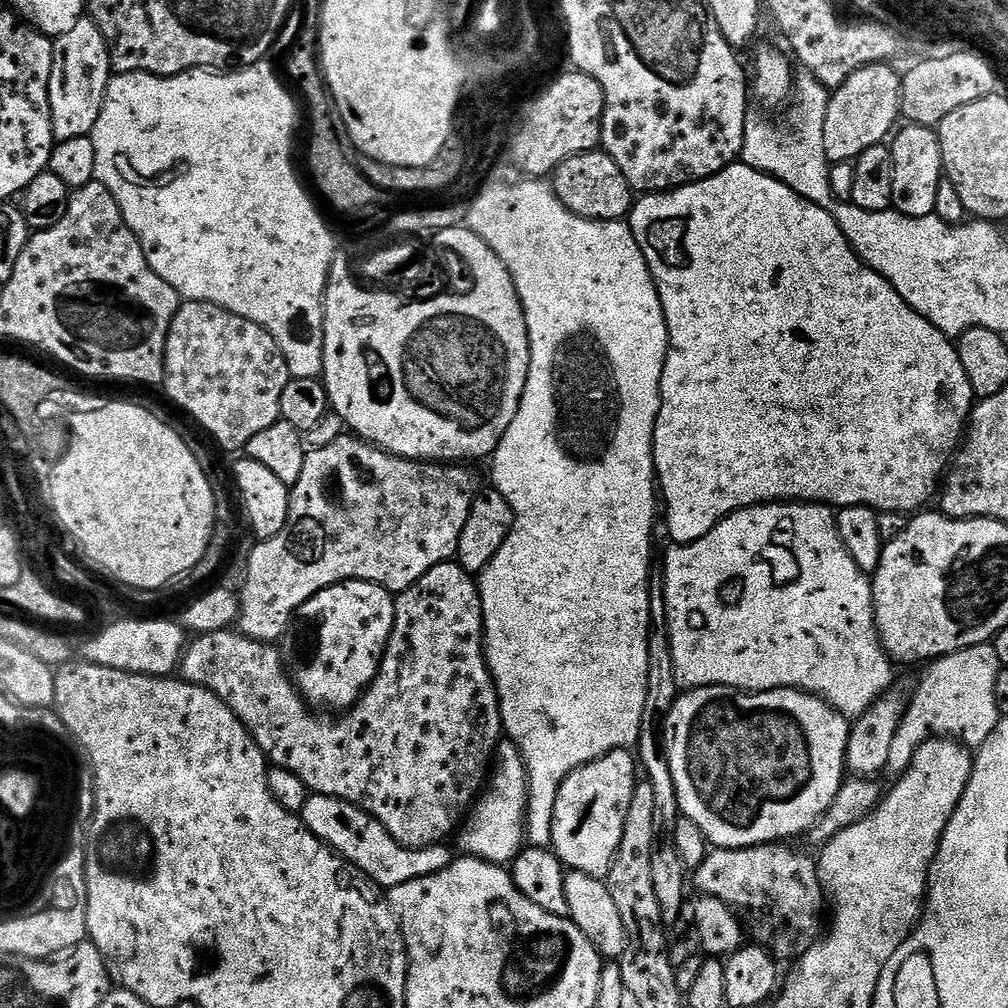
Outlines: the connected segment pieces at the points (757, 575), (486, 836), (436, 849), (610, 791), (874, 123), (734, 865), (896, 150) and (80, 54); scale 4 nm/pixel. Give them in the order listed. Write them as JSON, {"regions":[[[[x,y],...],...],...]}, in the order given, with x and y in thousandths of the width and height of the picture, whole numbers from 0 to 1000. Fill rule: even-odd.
{"regions":[[[[775,498],[772,500],[752,500],[748,504],[736,504],[724,509],[718,516],[705,524],[688,540],[673,540],[664,543],[659,552],[659,588],[663,606],[663,624],[669,649],[671,674],[680,684],[716,681],[732,683],[735,687],[763,687],[769,683],[792,683],[824,698],[830,706],[842,712],[850,712],[863,704],[868,694],[886,682],[886,656],[873,637],[869,624],[867,593],[862,568],[856,567],[843,554],[835,534],[831,530],[829,508],[820,500],[800,500],[797,498]]],[[[500,732],[492,739],[486,773],[455,822],[457,846],[473,853],[485,853],[487,857],[507,858],[521,840],[523,812],[524,765],[511,738]]],[[[307,789],[300,813],[303,819],[314,831],[322,834],[330,845],[362,865],[369,876],[377,878],[382,883],[394,881],[399,875],[413,873],[416,869],[438,865],[450,852],[450,846],[440,835],[429,837],[426,841],[400,841],[367,807],[330,790]]],[[[622,742],[603,746],[589,756],[570,762],[558,776],[550,800],[546,841],[561,862],[602,870],[618,835],[622,805],[632,777],[633,754]]],[[[884,63],[864,63],[839,77],[833,87],[821,96],[817,144],[825,163],[848,161],[863,145],[878,142],[894,118],[893,81],[894,72],[885,68]]],[[[771,835],[753,837],[751,841],[710,841],[688,865],[693,884],[742,908],[745,932],[747,929],[753,939],[774,954],[789,953],[814,932],[813,908],[819,894],[811,854],[782,840],[786,839]]],[[[898,122],[896,126],[883,139],[885,156],[887,157],[885,206],[903,216],[919,216],[927,211],[931,181],[938,178],[933,132],[929,127],[920,127],[914,123]]],[[[89,18],[79,19],[73,26],[73,30],[65,30],[65,34],[55,37],[52,45],[52,68],[48,92],[52,110],[52,138],[56,143],[69,141],[69,137],[90,135],[97,121],[97,113],[101,113],[105,89],[112,74],[105,38],[101,38],[101,30],[97,30],[97,26]]]]}

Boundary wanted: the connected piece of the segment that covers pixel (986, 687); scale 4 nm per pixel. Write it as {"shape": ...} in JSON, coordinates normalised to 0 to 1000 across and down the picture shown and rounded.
{"shape":[[[987,638],[971,639],[942,651],[934,651],[932,655],[922,658],[920,663],[921,668],[913,675],[913,684],[903,690],[901,705],[891,720],[887,740],[883,740],[881,762],[889,768],[900,764],[909,745],[921,734],[939,732],[950,734],[961,743],[971,743],[978,732],[986,728],[994,713],[988,691],[994,660]]]}

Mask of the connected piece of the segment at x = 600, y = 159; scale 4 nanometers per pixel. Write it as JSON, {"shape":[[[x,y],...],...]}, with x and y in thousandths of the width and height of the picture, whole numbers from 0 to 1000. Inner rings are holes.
{"shape":[[[598,149],[578,151],[569,157],[562,157],[552,166],[546,176],[548,188],[552,194],[569,212],[582,218],[618,219],[627,209],[629,191],[621,181],[613,161]]]}

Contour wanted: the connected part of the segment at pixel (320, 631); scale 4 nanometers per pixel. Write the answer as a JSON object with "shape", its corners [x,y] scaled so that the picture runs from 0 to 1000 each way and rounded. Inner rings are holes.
{"shape":[[[341,575],[302,598],[288,627],[299,639],[298,647],[290,655],[288,651],[288,667],[296,673],[296,686],[307,699],[318,698],[318,703],[337,708],[360,690],[381,655],[392,608],[390,588],[362,575]]]}

